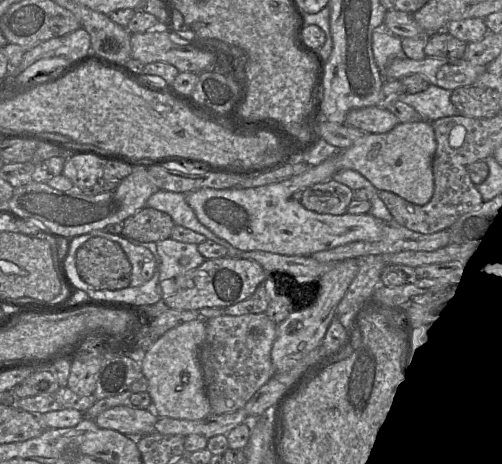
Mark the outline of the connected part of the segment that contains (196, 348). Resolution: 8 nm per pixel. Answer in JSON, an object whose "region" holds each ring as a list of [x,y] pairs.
{"region":[[[197,318],[168,330],[140,356],[152,409],[158,417],[200,420],[211,414],[200,365],[200,347],[205,335],[205,319]]]}

